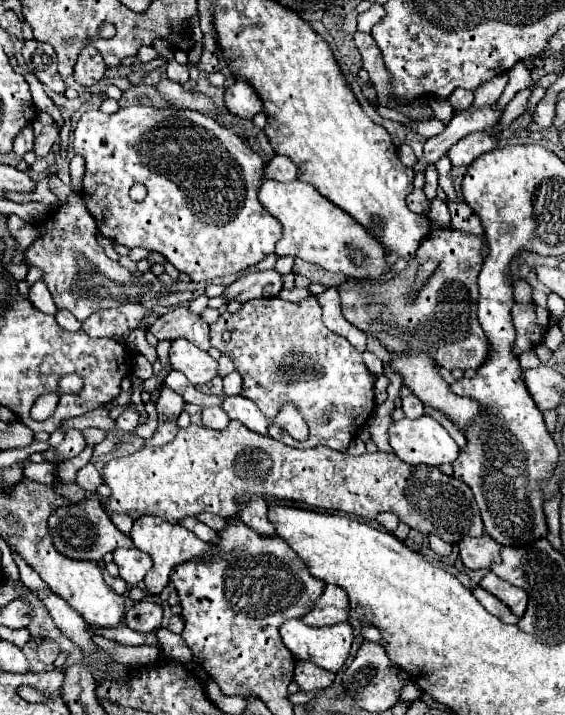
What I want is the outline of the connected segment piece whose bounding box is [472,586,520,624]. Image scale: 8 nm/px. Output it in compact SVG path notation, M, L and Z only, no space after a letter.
M480 586L474 588L472 594L480 600L480 604L482 604L490 614L498 616L502 622L506 622L506 624L518 624L518 622L520 622L520 618L518 618L506 604L502 604L498 598L494 598L490 592L482 590Z

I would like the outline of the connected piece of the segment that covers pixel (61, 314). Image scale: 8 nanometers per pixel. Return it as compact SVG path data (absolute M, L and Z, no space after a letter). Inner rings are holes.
M60 308L60 310L56 312L56 320L58 320L58 324L60 324L64 330L70 330L70 332L78 332L78 330L80 330L80 322L76 320L76 316L74 316L70 310Z

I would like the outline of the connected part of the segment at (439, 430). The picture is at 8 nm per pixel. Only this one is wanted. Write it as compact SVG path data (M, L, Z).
M424 414L416 420L410 418L402 418L398 422L392 422L390 426L390 446L394 450L394 454L404 460L406 464L428 464L428 466L440 466L446 462L454 462L460 454L460 448L456 446L456 442L450 438L450 434L446 432L446 428L432 416Z

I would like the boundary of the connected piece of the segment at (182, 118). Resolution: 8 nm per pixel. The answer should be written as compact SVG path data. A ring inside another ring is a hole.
M152 106L120 108L116 114L90 110L76 124L74 150L86 160L82 196L98 230L128 248L146 248L162 254L180 272L186 272L192 282L236 274L258 264L274 252L274 244L282 236L280 222L256 198L264 168L260 156L240 136L204 114ZM136 182L148 188L148 196L142 202L134 202L128 194Z

